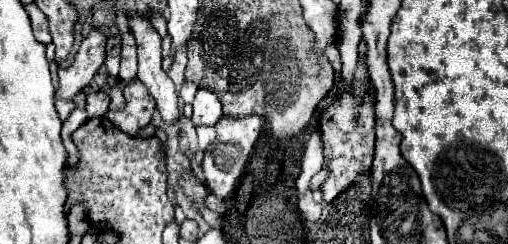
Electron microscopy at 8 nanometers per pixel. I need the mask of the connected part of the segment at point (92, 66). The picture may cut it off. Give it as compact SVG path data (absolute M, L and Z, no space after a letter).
M92 28L90 34L82 40L80 50L76 52L76 58L70 68L58 68L60 76L60 86L56 90L56 98L68 98L72 100L78 92L82 92L92 76L98 72L98 68L104 64L106 58L106 36L98 30Z

